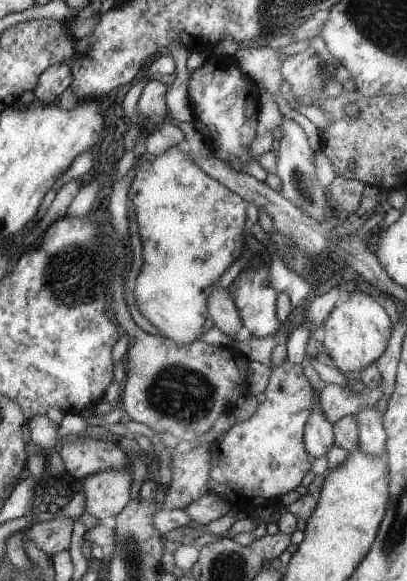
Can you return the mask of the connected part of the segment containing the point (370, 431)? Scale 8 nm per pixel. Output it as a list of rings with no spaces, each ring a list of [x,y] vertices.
[[[375,407],[367,408],[355,414],[360,429],[360,450],[368,456],[381,460],[386,455],[386,431],[382,424],[382,415]]]

